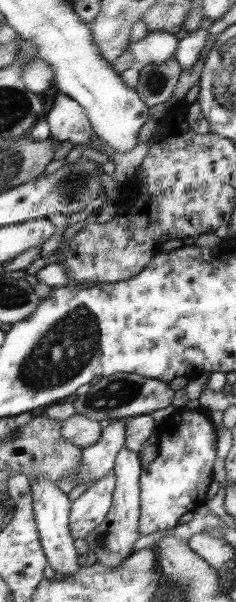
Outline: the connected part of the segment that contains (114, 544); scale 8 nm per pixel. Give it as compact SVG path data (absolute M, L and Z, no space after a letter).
M123 447L119 455L115 457L115 467L113 474L117 480L115 490L113 490L112 506L109 510L106 521L96 526L84 539L87 546L96 556L97 562L105 567L119 567L123 560L129 558L133 544L137 542L143 534L140 530L141 518L141 475L143 466L141 466L140 454L129 451L129 448Z

